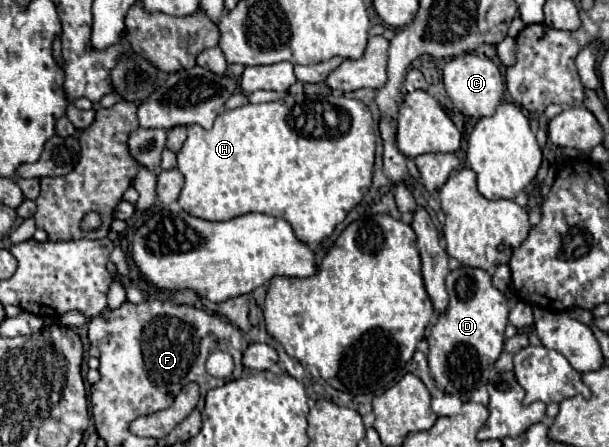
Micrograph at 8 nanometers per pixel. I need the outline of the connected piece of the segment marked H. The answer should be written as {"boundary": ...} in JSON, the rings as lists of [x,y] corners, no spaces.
{"boundary":[[[286,96],[284,100],[278,102],[266,102],[266,104],[244,104],[240,108],[234,110],[224,110],[222,114],[218,114],[218,118],[214,120],[214,126],[210,130],[204,130],[200,126],[190,126],[188,128],[188,140],[184,142],[182,150],[178,152],[178,170],[184,174],[184,188],[180,192],[178,204],[192,216],[196,218],[204,218],[204,220],[232,220],[236,216],[242,214],[250,214],[250,212],[262,212],[262,214],[270,214],[270,216],[278,216],[284,218],[292,224],[296,236],[306,242],[306,244],[320,244],[324,238],[328,238],[334,228],[346,218],[346,214],[360,204],[360,200],[364,198],[364,194],[370,190],[372,186],[372,170],[374,170],[374,148],[376,148],[376,136],[374,136],[374,128],[372,128],[372,114],[368,110],[368,106],[360,100],[354,98],[346,98],[346,96],[316,96],[316,98],[308,98],[308,96]]]}

